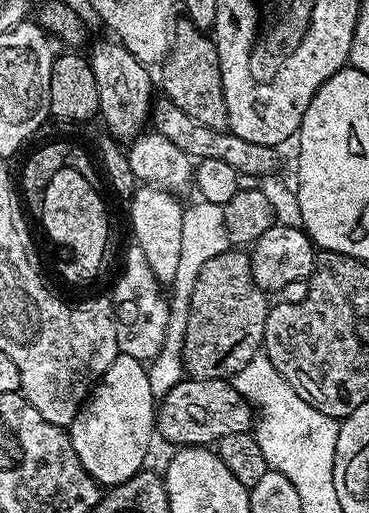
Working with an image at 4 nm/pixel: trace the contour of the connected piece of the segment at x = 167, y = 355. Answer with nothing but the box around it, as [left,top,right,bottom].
[147,201,229,399]

